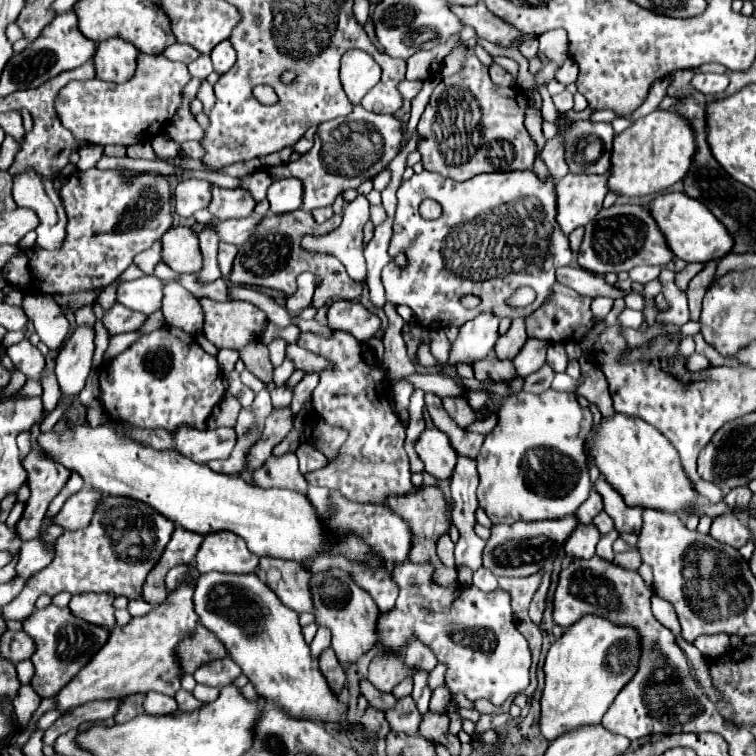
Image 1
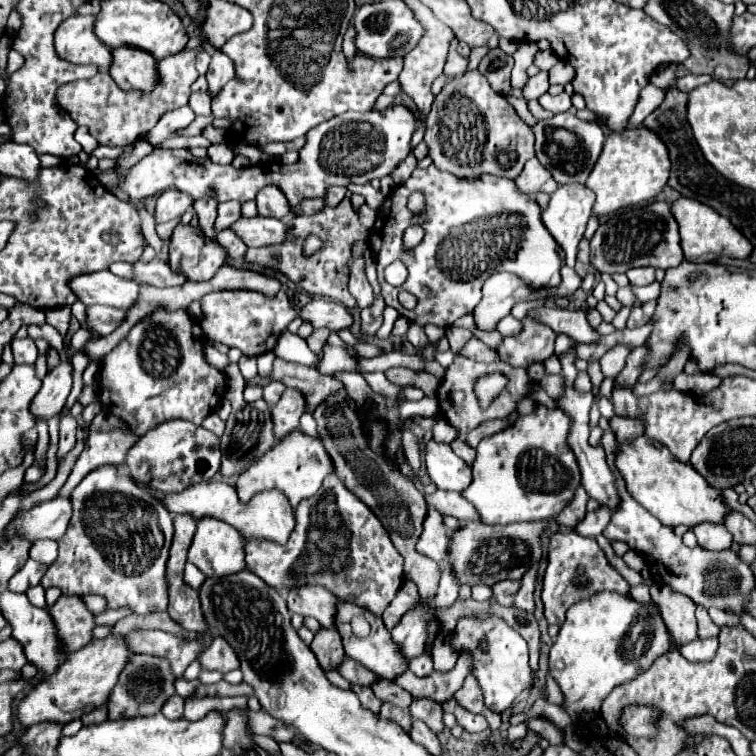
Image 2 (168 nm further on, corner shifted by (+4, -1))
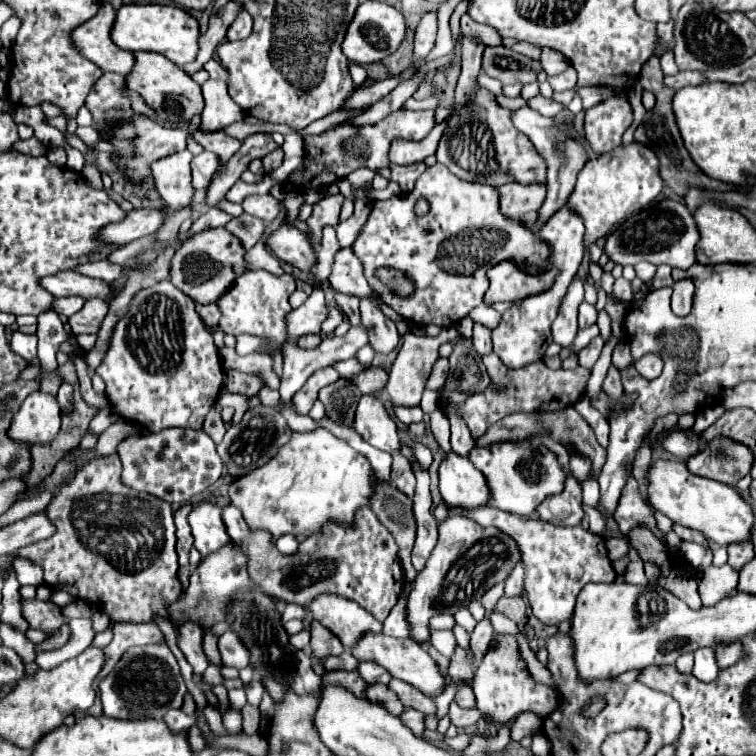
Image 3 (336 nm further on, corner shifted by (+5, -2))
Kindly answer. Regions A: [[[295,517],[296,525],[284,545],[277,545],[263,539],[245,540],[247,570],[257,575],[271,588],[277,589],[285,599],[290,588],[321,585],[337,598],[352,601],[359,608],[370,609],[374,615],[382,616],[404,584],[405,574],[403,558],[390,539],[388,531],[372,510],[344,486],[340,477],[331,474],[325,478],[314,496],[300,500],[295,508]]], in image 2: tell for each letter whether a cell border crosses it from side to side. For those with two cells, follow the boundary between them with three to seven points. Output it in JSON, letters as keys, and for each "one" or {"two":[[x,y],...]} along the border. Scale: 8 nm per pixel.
{"A":"one"}

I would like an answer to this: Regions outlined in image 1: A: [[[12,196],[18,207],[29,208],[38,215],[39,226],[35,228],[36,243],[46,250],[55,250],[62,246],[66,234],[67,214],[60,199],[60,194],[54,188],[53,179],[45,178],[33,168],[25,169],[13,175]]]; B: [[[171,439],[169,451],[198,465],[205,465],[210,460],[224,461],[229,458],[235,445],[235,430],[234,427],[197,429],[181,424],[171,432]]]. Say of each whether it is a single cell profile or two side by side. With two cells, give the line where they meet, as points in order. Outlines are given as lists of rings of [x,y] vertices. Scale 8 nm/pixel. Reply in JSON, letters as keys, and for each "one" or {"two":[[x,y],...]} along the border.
{"A":"one","B":"one"}

